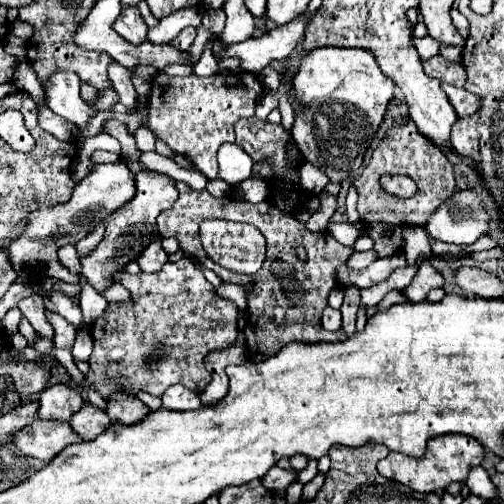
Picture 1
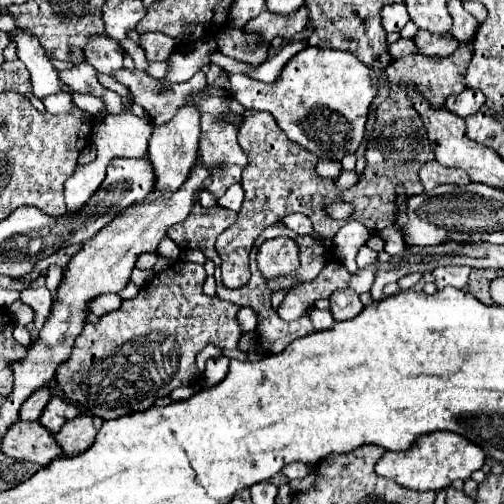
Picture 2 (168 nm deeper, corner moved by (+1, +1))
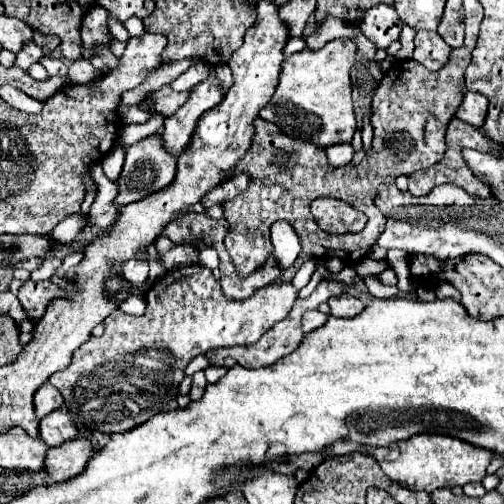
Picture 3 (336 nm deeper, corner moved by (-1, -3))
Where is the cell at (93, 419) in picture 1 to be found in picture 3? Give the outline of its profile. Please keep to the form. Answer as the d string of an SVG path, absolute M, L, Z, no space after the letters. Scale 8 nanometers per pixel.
M75 438L75 442L65 442L63 446L47 450L45 472L57 484L67 482L85 470L91 456L93 456L91 442L85 438Z

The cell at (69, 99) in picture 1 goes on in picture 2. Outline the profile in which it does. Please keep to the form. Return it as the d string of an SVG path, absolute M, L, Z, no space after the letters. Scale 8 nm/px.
M15 30L13 40L17 44L17 56L27 66L31 74L33 94L43 100L51 94L59 94L63 90L63 82L59 78L59 70L51 64L45 50L41 50L41 44L31 34L25 34L25 30Z

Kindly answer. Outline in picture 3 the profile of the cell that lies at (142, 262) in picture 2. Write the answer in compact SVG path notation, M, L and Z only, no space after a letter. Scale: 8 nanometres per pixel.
M127 260L123 264L123 276L127 276L127 280L139 288L143 288L145 292L151 288L149 284L149 264L147 260Z

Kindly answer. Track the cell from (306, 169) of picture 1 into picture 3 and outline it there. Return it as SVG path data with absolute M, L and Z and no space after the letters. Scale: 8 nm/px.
M335 144L335 146L329 146L327 148L327 158L329 158L329 164L331 166L345 166L351 162L353 158L353 146L351 144Z

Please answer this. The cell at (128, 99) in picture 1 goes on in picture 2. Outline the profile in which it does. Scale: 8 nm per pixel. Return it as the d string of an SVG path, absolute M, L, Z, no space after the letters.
M101 34L101 38L93 38L89 46L85 46L87 62L101 74L113 76L113 72L123 68L123 54L117 50L117 42L113 42L107 34Z

